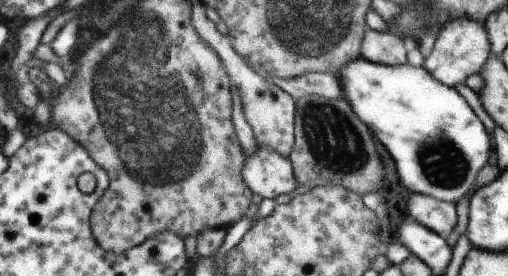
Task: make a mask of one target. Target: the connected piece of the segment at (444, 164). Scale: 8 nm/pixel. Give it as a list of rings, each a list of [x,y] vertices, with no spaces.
[[[356,58],[342,66],[336,76],[343,96],[351,102],[352,110],[364,123],[371,126],[372,134],[380,139],[380,144],[389,152],[398,179],[404,187],[412,193],[449,203],[460,198],[470,188],[476,172],[488,160],[490,136],[454,88],[444,86],[428,70],[424,70],[422,66],[412,66],[407,61],[396,66],[384,66],[372,64],[364,58]]]

